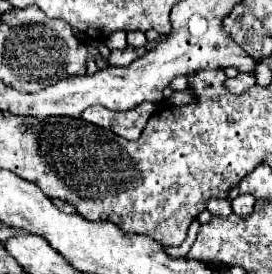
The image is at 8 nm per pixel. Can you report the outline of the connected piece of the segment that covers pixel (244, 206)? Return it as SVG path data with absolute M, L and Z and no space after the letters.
M241 194L237 196L231 206L233 206L233 212L239 216L239 218L247 218L251 212L253 212L253 204L255 204L255 198L251 194Z

